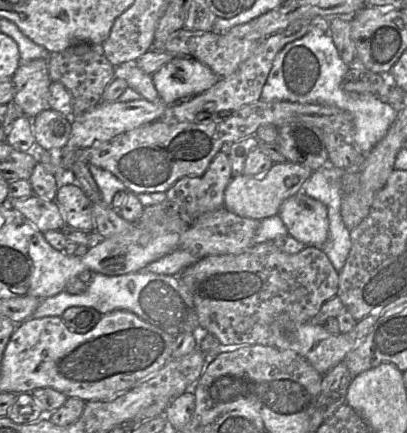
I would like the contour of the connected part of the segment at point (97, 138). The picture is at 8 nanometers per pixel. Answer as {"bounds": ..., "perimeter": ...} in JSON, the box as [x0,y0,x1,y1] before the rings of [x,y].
{"bounds":[66,98,167,148],"perimeter":[[[144,98],[130,102],[100,102],[91,110],[72,119],[66,148],[90,148],[97,143],[108,141],[143,124],[159,120],[167,107],[161,100],[150,102]]]}

